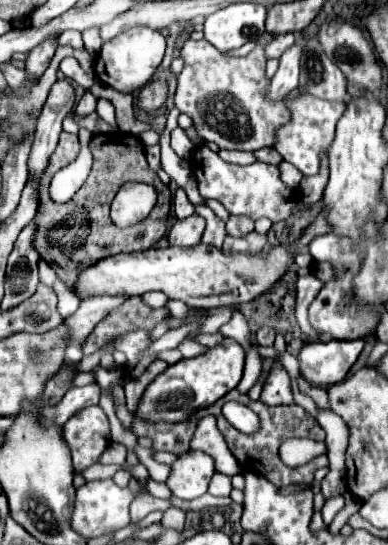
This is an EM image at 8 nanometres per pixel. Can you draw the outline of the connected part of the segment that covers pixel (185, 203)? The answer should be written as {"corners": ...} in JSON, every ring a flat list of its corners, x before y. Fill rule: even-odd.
{"corners":[[177,188,177,192,175,192,173,212,175,212,177,218,187,218,189,214,195,214,195,208,193,208,193,204,189,202,189,198,187,198,187,194,185,194,183,188]]}

